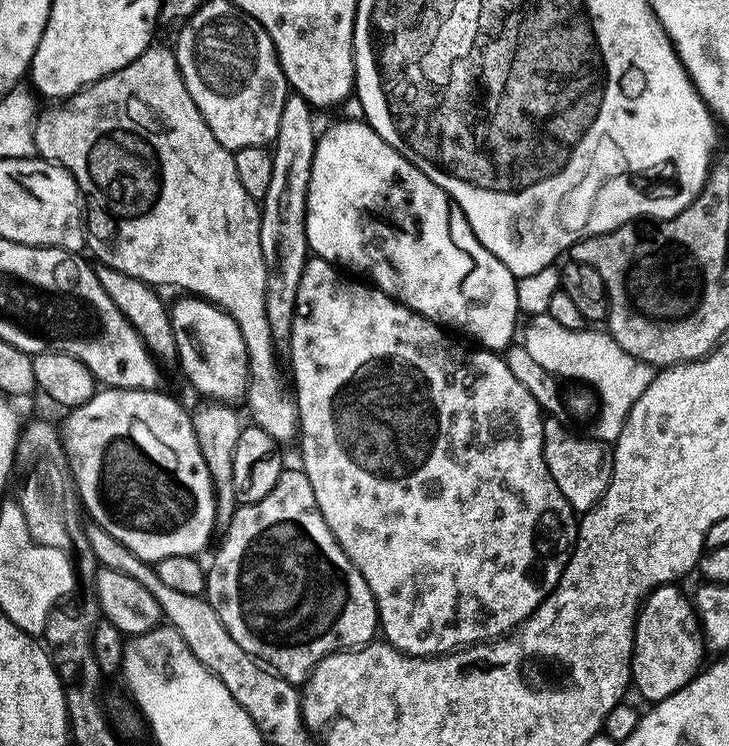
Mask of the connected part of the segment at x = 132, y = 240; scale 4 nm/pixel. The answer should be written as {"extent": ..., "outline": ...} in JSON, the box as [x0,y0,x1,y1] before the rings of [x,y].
{"extent":[36,46,300,446],"outline":[[[149,46],[149,48],[147,48],[147,50],[146,50],[146,51],[144,51],[144,53],[142,53],[142,54],[141,54],[141,55],[140,55],[140,56],[139,56],[139,57],[138,57],[138,58],[134,58],[134,62],[130,62],[130,63],[129,63],[129,64],[127,64],[127,65],[126,65],[126,66],[122,66],[122,70],[114,70],[114,71],[113,71],[113,72],[111,72],[111,73],[110,73],[110,74],[109,74],[109,75],[108,75],[108,76],[104,76],[104,77],[103,77],[103,78],[102,78],[102,79],[100,79],[100,80],[95,80],[95,82],[93,82],[93,83],[92,83],[92,84],[89,84],[89,85],[88,85],[88,87],[87,87],[87,88],[82,88],[82,89],[80,89],[80,91],[78,91],[78,92],[75,92],[75,94],[74,94],[74,95],[73,95],[73,96],[70,96],[70,97],[67,97],[67,99],[65,99],[65,100],[64,100],[64,101],[63,101],[63,103],[61,103],[61,104],[64,104],[64,105],[62,105],[62,106],[61,106],[61,108],[56,108],[56,109],[54,109],[54,110],[53,110],[53,112],[48,112],[48,113],[46,113],[46,114],[45,114],[45,116],[44,116],[44,113],[43,113],[43,115],[41,115],[41,116],[40,116],[40,117],[39,117],[39,119],[37,119],[37,121],[36,121],[36,151],[37,151],[37,153],[38,153],[38,156],[39,156],[39,159],[42,159],[42,160],[50,160],[50,161],[52,161],[52,163],[54,163],[54,164],[58,164],[58,165],[60,165],[60,167],[62,167],[62,168],[64,168],[64,169],[66,169],[66,170],[67,170],[67,171],[68,171],[68,173],[70,173],[70,174],[71,174],[71,176],[72,176],[72,177],[73,177],[73,178],[75,178],[75,180],[76,180],[76,184],[77,184],[77,185],[78,185],[78,187],[79,187],[79,188],[80,188],[80,195],[81,195],[81,197],[82,197],[82,204],[83,204],[83,207],[84,207],[84,208],[85,208],[85,209],[86,209],[86,248],[87,248],[87,251],[89,251],[89,250],[90,250],[90,251],[92,251],[92,252],[93,252],[93,254],[94,254],[94,255],[96,255],[96,256],[97,256],[97,257],[96,257],[96,258],[95,258],[95,259],[96,259],[96,260],[97,260],[97,261],[99,261],[99,263],[102,263],[102,264],[105,264],[105,265],[106,265],[106,266],[107,266],[107,268],[113,268],[113,269],[114,269],[114,271],[116,271],[116,272],[121,272],[121,273],[122,273],[122,274],[126,274],[126,275],[127,275],[127,276],[133,276],[133,277],[134,277],[134,278],[135,278],[135,280],[142,280],[142,281],[144,281],[144,283],[146,283],[146,284],[150,284],[150,285],[153,285],[153,286],[161,286],[161,285],[160,285],[160,284],[169,284],[169,286],[170,286],[170,287],[172,287],[172,288],[184,288],[184,289],[180,289],[180,290],[183,290],[183,291],[184,291],[184,292],[185,292],[185,293],[188,293],[188,294],[195,294],[195,295],[196,295],[196,296],[197,296],[197,297],[200,297],[200,298],[203,298],[203,299],[205,299],[205,300],[207,300],[207,301],[208,301],[208,303],[209,303],[209,304],[214,304],[214,305],[216,305],[216,307],[218,307],[218,308],[220,308],[220,309],[222,309],[222,310],[223,310],[223,311],[224,311],[224,312],[228,312],[228,313],[229,313],[229,314],[230,314],[230,318],[234,318],[234,322],[235,322],[235,323],[236,323],[236,325],[237,325],[237,326],[238,326],[238,330],[242,330],[242,338],[243,338],[243,339],[244,339],[244,341],[245,341],[245,342],[246,342],[246,346],[247,346],[247,347],[248,347],[248,375],[249,375],[249,377],[248,377],[248,390],[247,390],[247,393],[246,393],[246,401],[247,401],[247,400],[248,400],[248,412],[249,412],[249,414],[250,414],[250,415],[252,415],[252,420],[251,420],[251,423],[252,423],[252,424],[253,424],[253,425],[255,425],[255,427],[258,427],[258,428],[261,428],[261,429],[262,429],[262,430],[266,430],[266,434],[270,434],[270,438],[274,438],[274,439],[275,439],[275,440],[276,440],[276,443],[277,443],[277,445],[280,445],[280,446],[285,446],[285,445],[284,445],[284,444],[288,444],[288,443],[290,443],[290,442],[291,442],[291,440],[292,440],[292,443],[293,443],[293,441],[295,441],[295,440],[296,440],[296,439],[297,439],[297,436],[298,436],[298,429],[299,429],[299,426],[300,426],[300,411],[299,411],[299,410],[298,410],[298,409],[296,409],[296,402],[295,402],[295,399],[294,399],[294,396],[293,396],[293,393],[292,393],[292,392],[291,392],[291,391],[290,391],[290,384],[289,384],[289,381],[288,381],[288,380],[287,380],[287,379],[286,379],[286,376],[285,376],[285,380],[286,380],[286,381],[284,381],[284,376],[283,376],[283,374],[282,374],[282,373],[280,373],[280,364],[279,364],[279,362],[278,362],[278,361],[276,361],[276,351],[278,351],[278,345],[277,345],[277,343],[276,343],[276,341],[275,341],[275,340],[273,340],[273,339],[272,339],[272,331],[271,331],[271,330],[270,330],[270,322],[269,322],[269,321],[268,321],[268,319],[267,319],[267,318],[266,318],[266,294],[267,294],[267,270],[266,270],[266,262],[265,262],[265,261],[264,261],[264,260],[263,260],[263,254],[262,254],[262,238],[261,238],[261,237],[260,237],[260,218],[261,218],[261,205],[260,205],[260,204],[259,204],[259,203],[257,203],[257,201],[255,201],[255,200],[252,200],[252,199],[251,199],[251,198],[250,198],[250,194],[246,194],[246,190],[245,190],[245,189],[243,189],[243,187],[242,187],[242,182],[238,182],[238,172],[237,172],[237,171],[236,171],[236,170],[234,170],[234,155],[233,155],[233,153],[232,153],[232,152],[231,152],[231,151],[230,151],[230,149],[229,149],[229,148],[227,148],[227,147],[226,147],[226,146],[222,146],[222,145],[221,145],[221,144],[220,144],[220,143],[219,143],[219,142],[218,142],[218,138],[214,138],[214,134],[213,134],[213,133],[212,133],[212,131],[211,131],[211,130],[210,130],[210,126],[206,126],[206,122],[205,122],[205,121],[204,121],[204,119],[203,119],[203,118],[202,118],[202,114],[201,114],[201,113],[200,113],[200,111],[199,111],[199,110],[198,110],[198,106],[194,106],[194,98],[190,98],[190,90],[186,90],[186,82],[185,82],[185,81],[184,81],[184,79],[183,79],[183,78],[182,78],[182,74],[181,74],[181,73],[180,73],[180,67],[179,67],[179,66],[178,66],[178,62],[177,62],[177,61],[176,61],[176,53],[175,53],[175,51],[173,51],[173,49],[172,49],[172,48],[171,48],[171,47],[168,47],[168,48],[156,48],[156,47],[157,47],[157,46]]]}

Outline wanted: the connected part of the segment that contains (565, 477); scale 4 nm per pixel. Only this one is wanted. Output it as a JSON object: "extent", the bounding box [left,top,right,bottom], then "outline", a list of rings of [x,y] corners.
{"extent":[544,419,610,514],"outline":[[[545,419],[544,461],[558,490],[562,490],[566,502],[570,502],[572,511],[583,514],[589,512],[604,497],[604,491],[608,489],[610,456],[601,441],[585,438],[583,435],[573,432],[567,432],[556,420]]]}

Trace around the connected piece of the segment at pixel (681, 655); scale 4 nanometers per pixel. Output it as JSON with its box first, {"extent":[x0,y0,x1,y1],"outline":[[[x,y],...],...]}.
{"extent":[630,584,702,702],"outline":[[[662,584],[649,592],[641,603],[636,613],[636,626],[632,633],[632,674],[630,677],[634,688],[637,688],[648,702],[664,700],[670,694],[682,690],[692,681],[693,676],[701,671],[700,648],[702,652],[702,640],[699,635],[692,633],[688,623],[694,620],[694,610],[687,600],[680,594],[676,586]]]}

